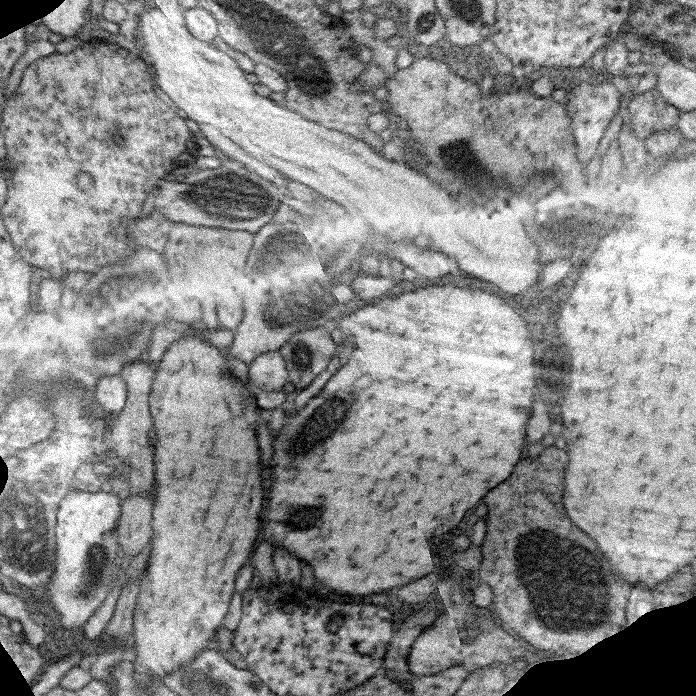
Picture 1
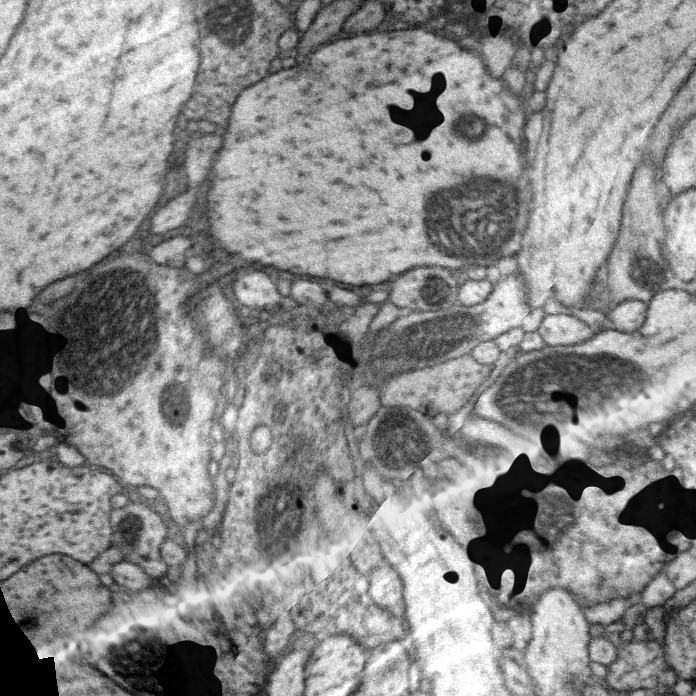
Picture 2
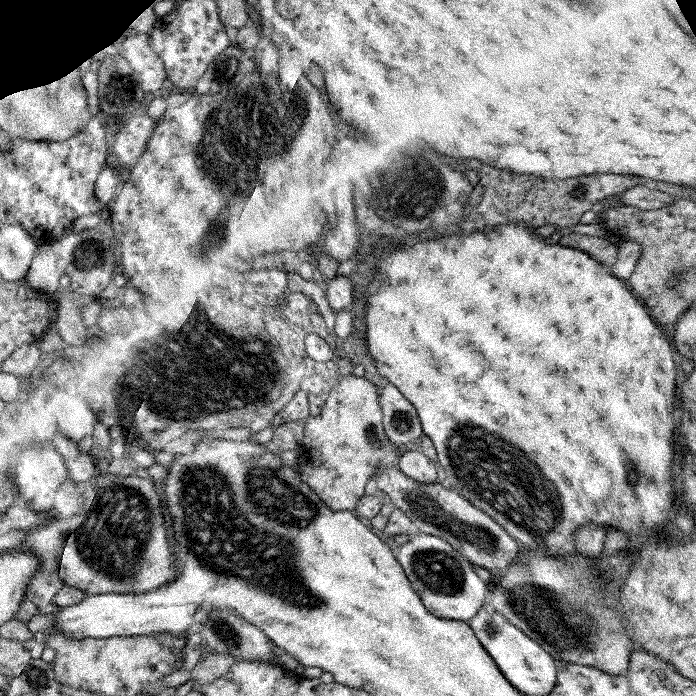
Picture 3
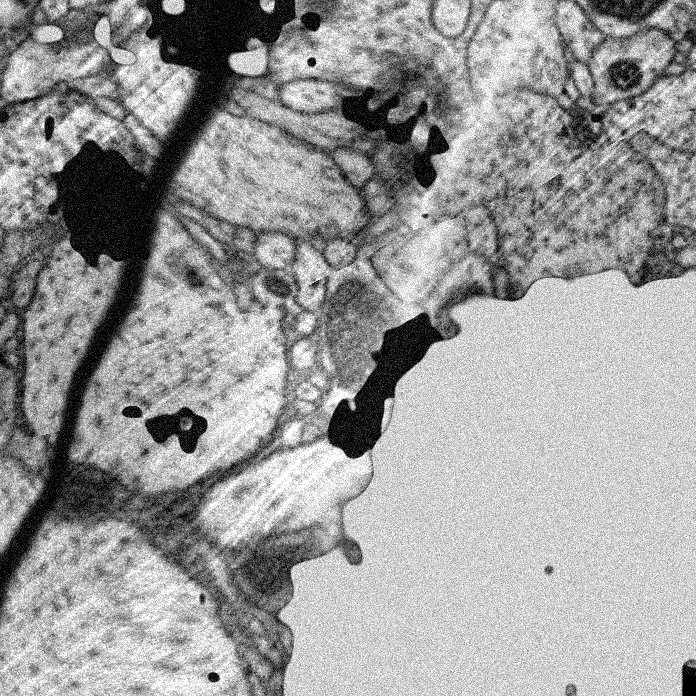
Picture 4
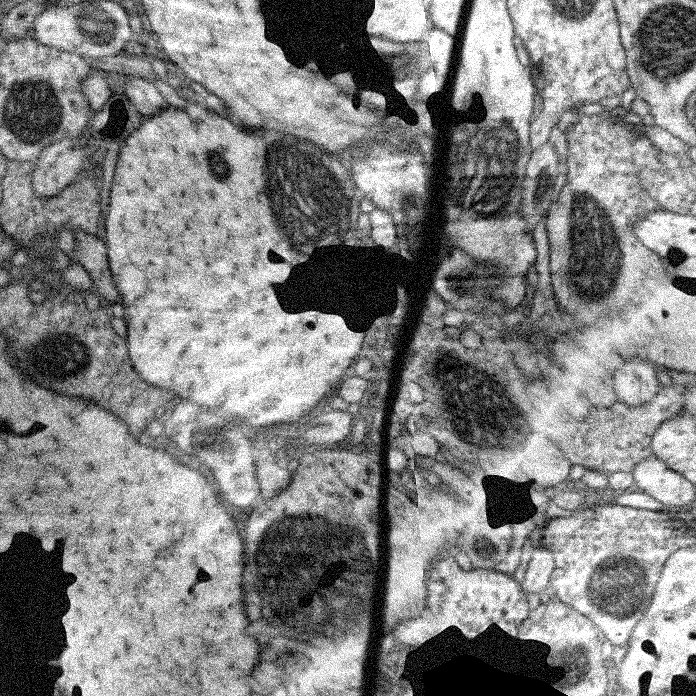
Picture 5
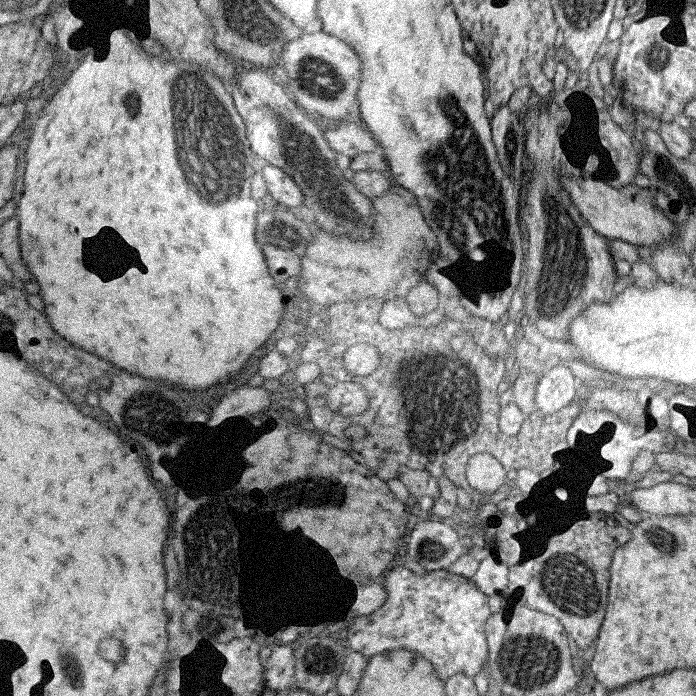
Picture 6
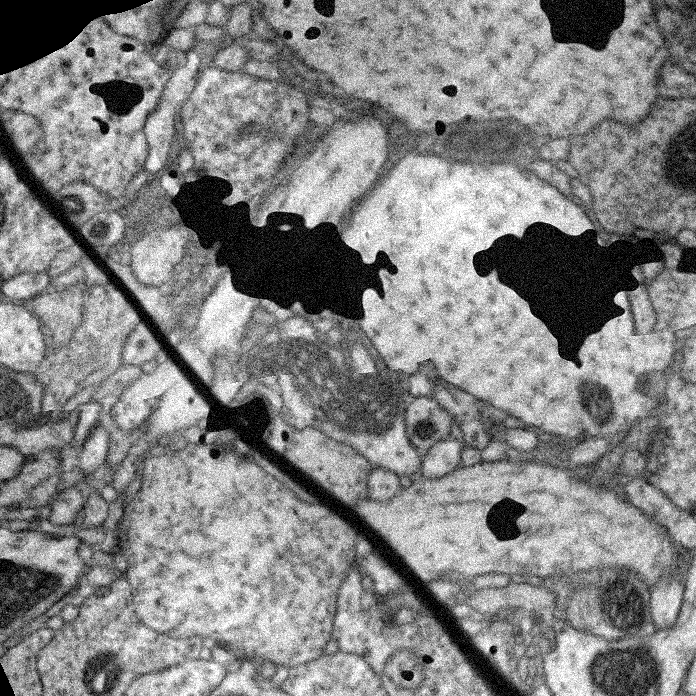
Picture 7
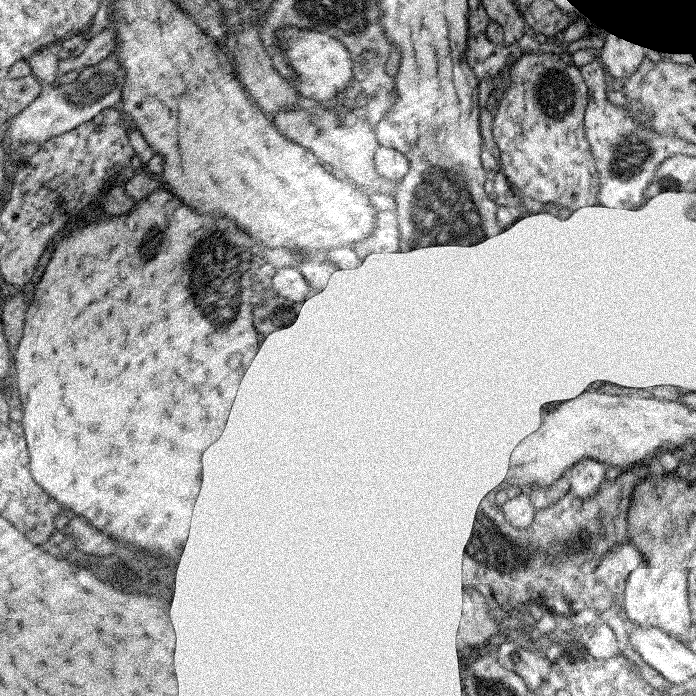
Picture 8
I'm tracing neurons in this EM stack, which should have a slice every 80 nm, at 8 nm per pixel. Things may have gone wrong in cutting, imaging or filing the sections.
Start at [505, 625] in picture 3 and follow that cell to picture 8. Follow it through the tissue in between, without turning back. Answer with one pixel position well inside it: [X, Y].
[323, 71]

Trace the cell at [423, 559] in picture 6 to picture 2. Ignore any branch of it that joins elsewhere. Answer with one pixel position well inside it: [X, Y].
[136, 530]

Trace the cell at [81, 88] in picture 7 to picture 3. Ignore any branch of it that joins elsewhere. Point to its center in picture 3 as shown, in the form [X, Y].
[46, 188]

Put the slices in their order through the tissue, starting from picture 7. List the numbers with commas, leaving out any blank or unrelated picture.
7, 4, 1, 8, 2, 5, 6, 3

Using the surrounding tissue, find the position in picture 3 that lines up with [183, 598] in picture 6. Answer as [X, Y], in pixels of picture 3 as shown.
[261, 84]

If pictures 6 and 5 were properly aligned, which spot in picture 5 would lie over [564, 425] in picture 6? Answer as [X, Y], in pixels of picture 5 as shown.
[646, 422]

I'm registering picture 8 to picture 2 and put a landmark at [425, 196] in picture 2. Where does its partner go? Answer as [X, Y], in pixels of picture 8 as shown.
[185, 305]

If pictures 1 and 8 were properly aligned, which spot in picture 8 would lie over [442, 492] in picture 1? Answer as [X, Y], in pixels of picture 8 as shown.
[49, 397]

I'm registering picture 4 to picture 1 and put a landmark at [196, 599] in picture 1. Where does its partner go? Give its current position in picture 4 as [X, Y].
[146, 84]

